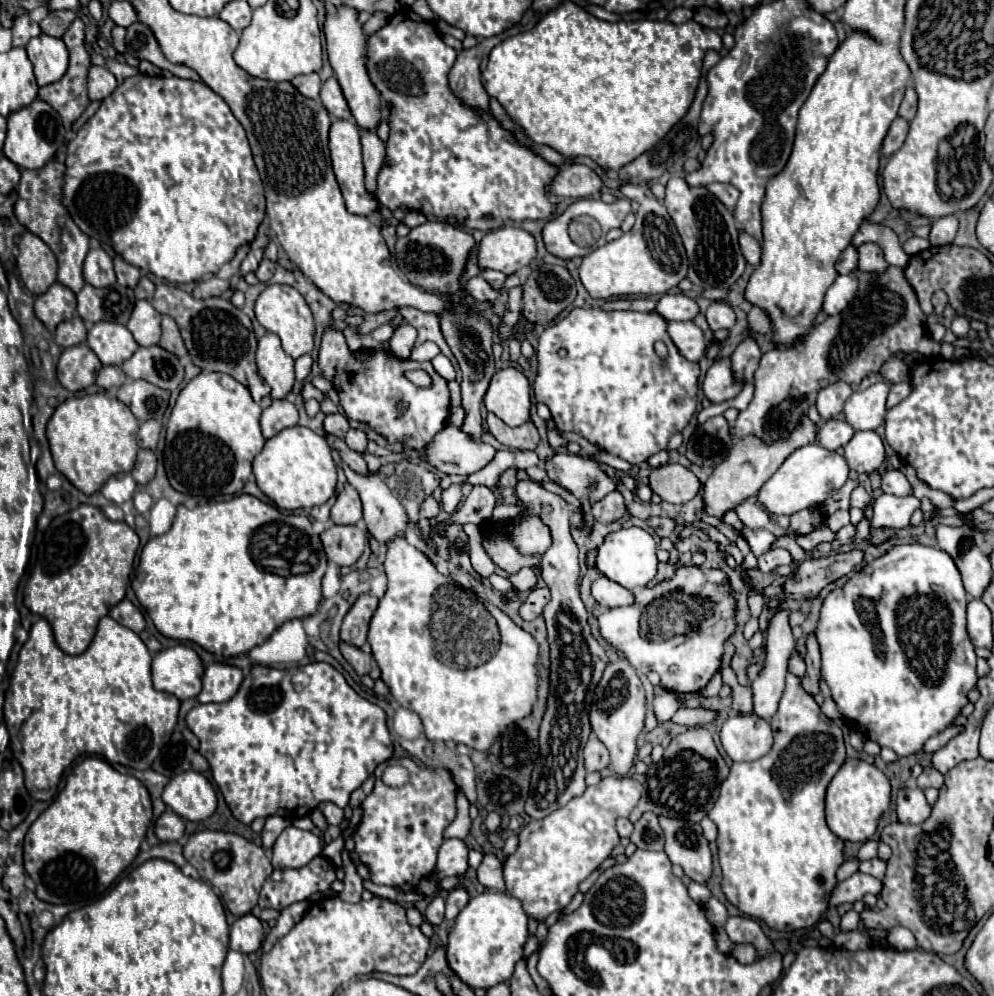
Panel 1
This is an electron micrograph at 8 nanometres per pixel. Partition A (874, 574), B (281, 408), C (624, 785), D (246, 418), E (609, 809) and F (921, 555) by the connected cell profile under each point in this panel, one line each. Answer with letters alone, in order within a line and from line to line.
A F
B
C E
D

